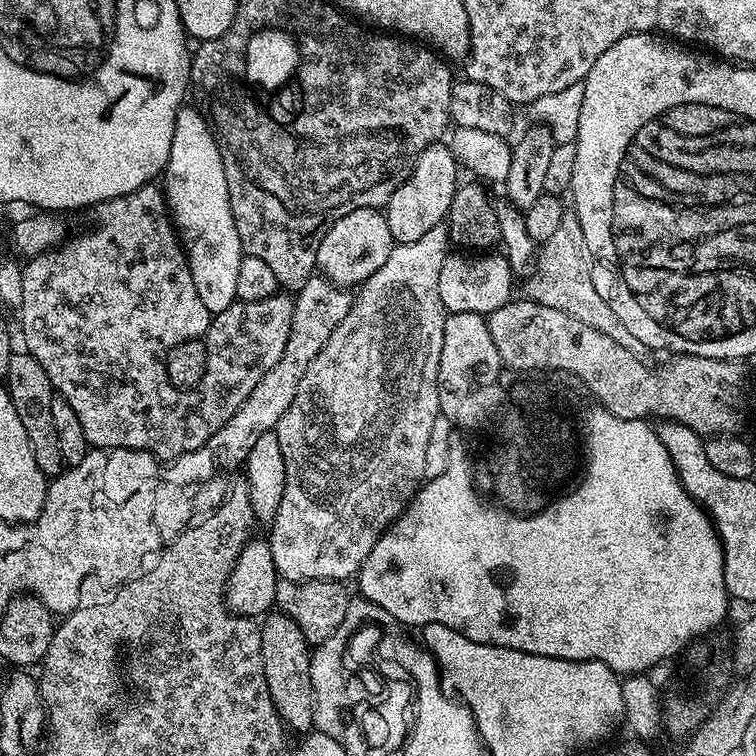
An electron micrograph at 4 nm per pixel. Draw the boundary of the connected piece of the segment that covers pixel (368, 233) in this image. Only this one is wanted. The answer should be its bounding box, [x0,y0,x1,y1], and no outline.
[316,208,396,288]

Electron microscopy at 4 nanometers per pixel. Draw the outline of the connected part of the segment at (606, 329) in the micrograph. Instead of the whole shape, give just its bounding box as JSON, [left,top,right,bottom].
[523,211,645,356]

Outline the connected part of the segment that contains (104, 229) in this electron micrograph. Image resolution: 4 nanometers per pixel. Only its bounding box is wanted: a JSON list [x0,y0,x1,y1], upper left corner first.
[18,183,294,458]

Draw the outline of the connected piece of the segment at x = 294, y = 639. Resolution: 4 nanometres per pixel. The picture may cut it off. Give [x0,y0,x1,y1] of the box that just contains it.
[260,610,316,734]

